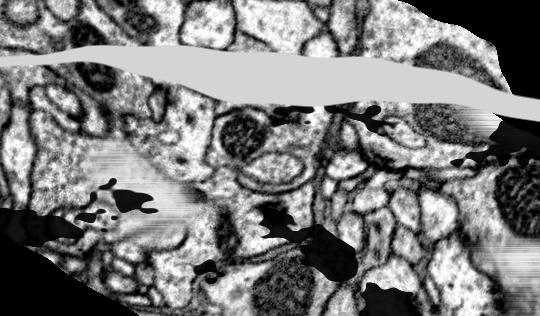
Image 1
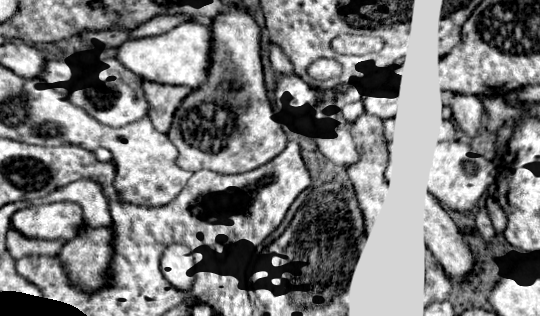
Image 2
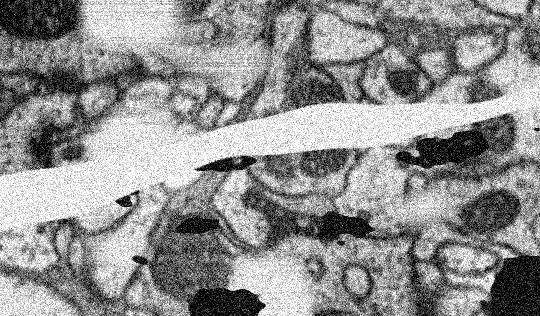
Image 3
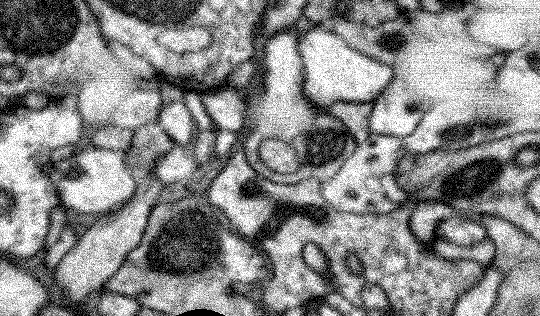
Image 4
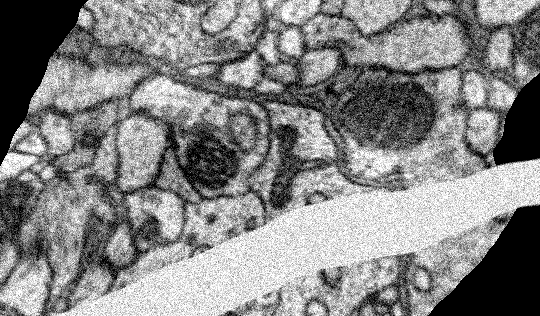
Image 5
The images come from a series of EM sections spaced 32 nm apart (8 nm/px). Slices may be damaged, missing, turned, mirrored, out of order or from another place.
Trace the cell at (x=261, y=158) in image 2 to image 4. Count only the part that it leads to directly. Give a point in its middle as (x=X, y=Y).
(x=323, y=147)

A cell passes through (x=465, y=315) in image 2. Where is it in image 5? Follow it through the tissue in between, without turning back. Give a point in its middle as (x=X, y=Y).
(x=499, y=55)

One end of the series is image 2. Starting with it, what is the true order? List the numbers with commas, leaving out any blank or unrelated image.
2, 3, 5, 4, 1

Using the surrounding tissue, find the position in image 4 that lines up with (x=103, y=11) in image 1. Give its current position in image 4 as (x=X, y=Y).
(x=490, y=141)

